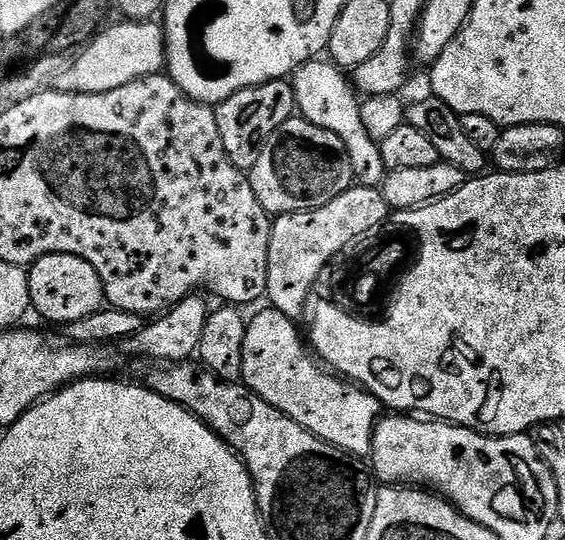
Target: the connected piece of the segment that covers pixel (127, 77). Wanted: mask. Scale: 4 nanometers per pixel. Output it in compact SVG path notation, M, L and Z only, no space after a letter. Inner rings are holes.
M130 19L121 23L125 24L110 23L74 55L72 64L55 81L60 91L103 94L107 90L119 90L127 82L156 76L166 67L165 30L160 23Z

